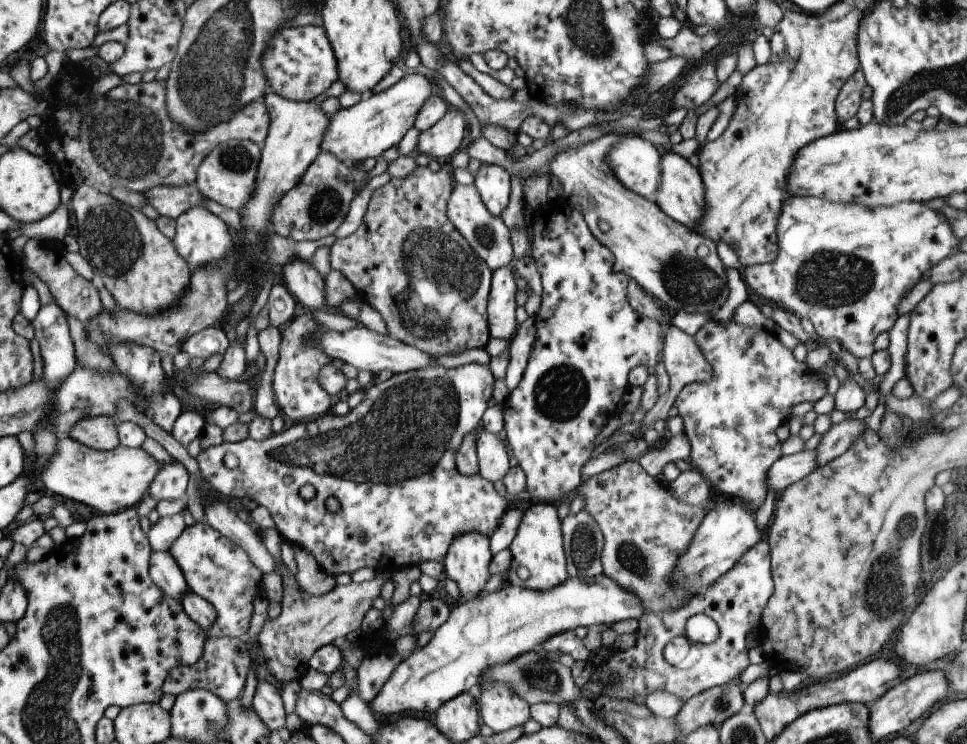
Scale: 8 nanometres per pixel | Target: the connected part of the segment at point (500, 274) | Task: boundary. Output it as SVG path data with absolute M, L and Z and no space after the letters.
M513 266L495 269L490 276L490 287L486 302L486 319L488 338L509 341L517 328L514 302L515 284L513 283Z

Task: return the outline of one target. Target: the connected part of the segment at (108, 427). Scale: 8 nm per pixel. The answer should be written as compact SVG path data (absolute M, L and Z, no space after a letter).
M89 417L72 425L67 436L98 451L110 451L119 445L116 423L109 417Z

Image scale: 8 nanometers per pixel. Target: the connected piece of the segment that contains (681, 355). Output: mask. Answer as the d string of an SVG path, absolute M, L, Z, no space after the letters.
M668 324L667 328L665 328L661 362L668 376L667 390L656 397L655 404L645 412L637 432L632 435L633 440L641 439L647 428L653 428L655 421L665 422L667 420L667 410L674 404L675 397L683 386L687 383L704 383L712 377L711 365L703 358L699 347L695 344L692 337L683 334L671 324Z

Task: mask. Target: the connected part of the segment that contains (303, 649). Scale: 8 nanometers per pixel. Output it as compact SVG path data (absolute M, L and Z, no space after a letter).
M273 527L269 530L262 529L261 539L263 546L267 552L274 558L276 570L282 578L282 598L280 601L280 613L276 618L268 619L261 625L257 635L258 648L263 655L264 665L273 677L274 682L279 686L279 691L283 684L291 682L292 680L299 680L303 673L308 669L308 660L315 650L321 648L323 645L331 644L337 640L345 638L349 633L360 630L360 622L367 609L371 608L371 600L379 596L380 586L391 577L387 574L375 574L375 577L370 581L362 581L360 583L350 582L346 585L335 584L329 592L321 596L314 597L304 593L296 583L294 576L289 573L289 569L283 565L281 557L279 557L279 546L283 543L278 530Z

